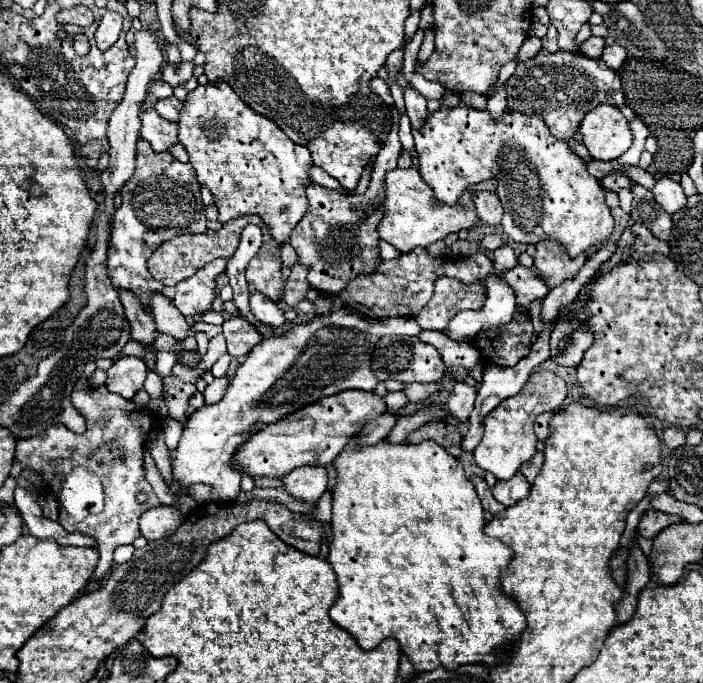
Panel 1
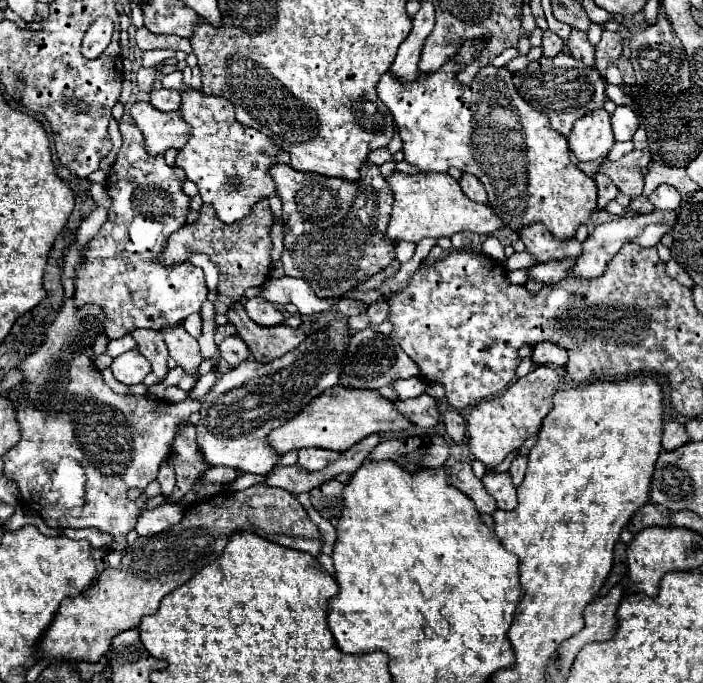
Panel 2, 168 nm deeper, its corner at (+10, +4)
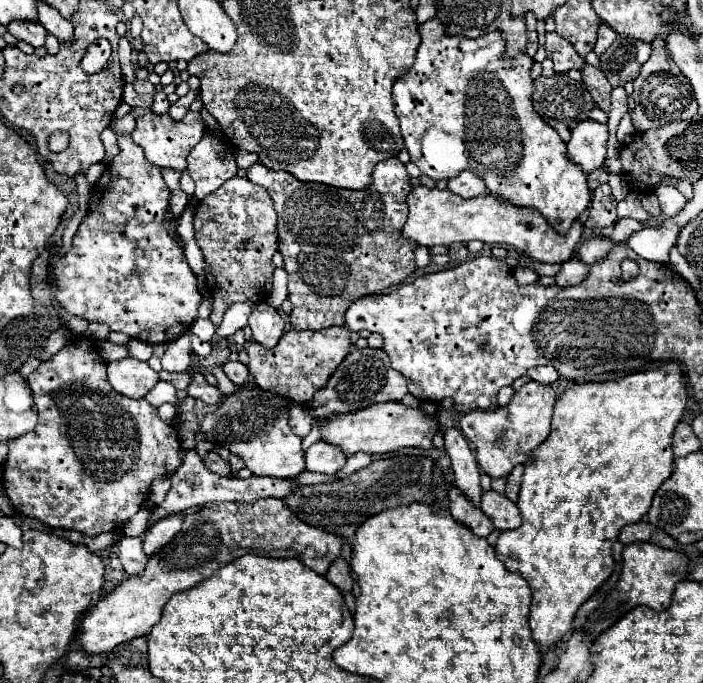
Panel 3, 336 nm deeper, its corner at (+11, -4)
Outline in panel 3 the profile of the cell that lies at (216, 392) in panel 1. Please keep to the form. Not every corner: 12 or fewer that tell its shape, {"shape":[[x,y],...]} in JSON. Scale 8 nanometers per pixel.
{"shape":[[91,340],[27,378],[15,510],[121,528],[183,464],[177,428],[113,392]]}

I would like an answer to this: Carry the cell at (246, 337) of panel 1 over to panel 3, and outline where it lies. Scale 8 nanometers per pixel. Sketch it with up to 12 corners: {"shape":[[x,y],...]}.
{"shape":[[227,360],[223,372],[235,386],[243,386],[249,376],[247,366]]}

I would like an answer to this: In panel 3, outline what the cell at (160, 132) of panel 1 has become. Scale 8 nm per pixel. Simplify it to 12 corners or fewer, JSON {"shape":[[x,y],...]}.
{"shape":[[145,112],[131,138],[161,168],[185,170],[201,140],[199,112]]}

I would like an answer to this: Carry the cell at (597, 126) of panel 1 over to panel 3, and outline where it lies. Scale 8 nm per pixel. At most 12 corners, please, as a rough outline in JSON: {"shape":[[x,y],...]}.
{"shape":[[583,120],[567,142],[569,160],[587,174],[601,168],[607,124]]}

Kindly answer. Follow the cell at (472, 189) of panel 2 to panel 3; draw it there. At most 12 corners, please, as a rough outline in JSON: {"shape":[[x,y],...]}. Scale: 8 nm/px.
{"shape":[[465,170],[447,188],[463,198],[487,194],[485,182]]}

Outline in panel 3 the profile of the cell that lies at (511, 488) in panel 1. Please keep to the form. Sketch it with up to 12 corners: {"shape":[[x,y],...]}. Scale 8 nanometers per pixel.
{"shape":[[501,492],[481,496],[481,510],[495,528],[521,524],[519,508]]}

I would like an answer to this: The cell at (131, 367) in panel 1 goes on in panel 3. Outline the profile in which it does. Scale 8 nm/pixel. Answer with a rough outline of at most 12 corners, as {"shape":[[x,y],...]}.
{"shape":[[109,362],[113,390],[143,398],[159,382],[147,362]]}

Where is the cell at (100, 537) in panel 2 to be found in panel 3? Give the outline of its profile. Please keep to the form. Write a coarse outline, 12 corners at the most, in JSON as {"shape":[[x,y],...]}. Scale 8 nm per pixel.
{"shape":[[123,536],[115,554],[123,570],[139,574],[147,556],[141,538]]}

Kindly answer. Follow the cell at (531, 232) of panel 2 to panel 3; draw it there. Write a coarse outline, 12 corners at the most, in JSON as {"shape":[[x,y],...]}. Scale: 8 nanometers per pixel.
{"shape":[[415,186],[403,238],[471,240],[567,262],[583,226],[559,236],[537,210],[491,194]]}

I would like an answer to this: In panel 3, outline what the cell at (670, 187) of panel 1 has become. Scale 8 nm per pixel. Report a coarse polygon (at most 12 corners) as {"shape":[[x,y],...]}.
{"shape":[[669,186],[657,188],[665,216],[673,216],[687,198]]}

